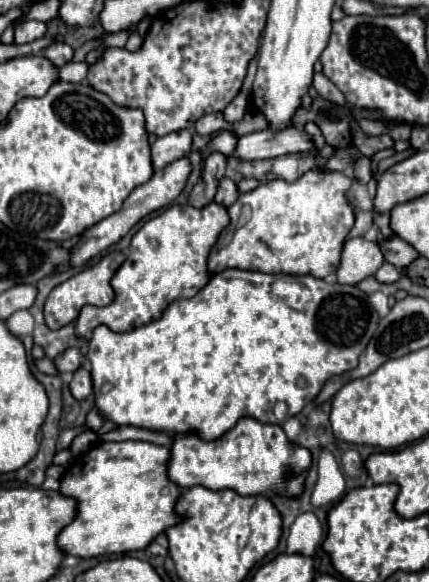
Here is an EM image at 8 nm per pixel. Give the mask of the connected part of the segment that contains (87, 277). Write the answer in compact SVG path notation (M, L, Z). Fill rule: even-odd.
M112 251L108 255L104 255L96 265L76 273L74 277L70 277L68 281L60 283L56 289L52 289L52 293L48 295L46 307L44 307L44 317L46 317L46 325L56 331L72 321L78 319L78 313L84 305L110 305L114 301L114 289L110 285L110 279L114 277L114 273L118 271L118 267L124 263L124 255L120 251Z

